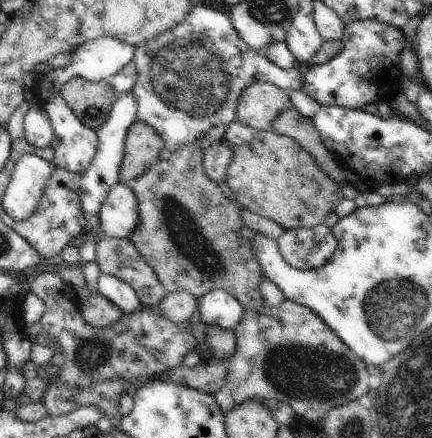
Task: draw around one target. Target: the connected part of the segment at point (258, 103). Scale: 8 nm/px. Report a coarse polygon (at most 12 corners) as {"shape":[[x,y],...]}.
{"shape":[[270,82],[242,91],[235,116],[268,131],[292,108],[287,92]]}

